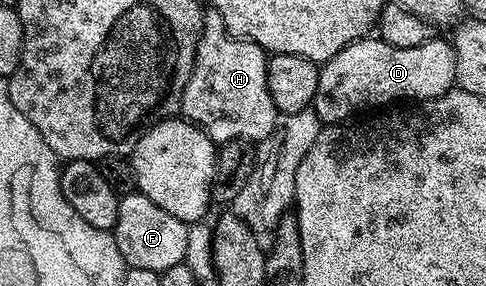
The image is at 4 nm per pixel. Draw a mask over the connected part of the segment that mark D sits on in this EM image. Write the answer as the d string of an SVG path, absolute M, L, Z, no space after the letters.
M362 38L348 44L339 54L320 65L319 90L311 108L322 125L339 124L356 117L364 108L377 110L380 104L434 100L453 91L457 55L448 39L431 38L423 46L391 46L379 38Z

